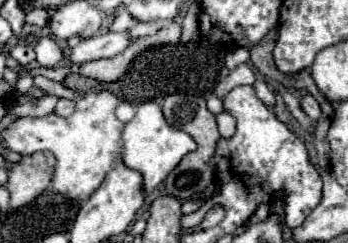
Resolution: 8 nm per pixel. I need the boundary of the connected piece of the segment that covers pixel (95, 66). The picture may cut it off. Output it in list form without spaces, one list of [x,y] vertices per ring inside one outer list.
[[[161,29],[157,35],[153,37],[139,37],[135,43],[131,43],[123,53],[119,53],[113,59],[97,59],[97,61],[89,61],[89,63],[81,63],[79,65],[79,73],[91,79],[97,79],[101,83],[113,83],[117,81],[129,67],[129,63],[145,49],[149,49],[151,45],[159,45],[159,43],[167,43],[167,39],[171,39],[171,43],[175,43],[177,33],[171,33],[167,29]]]

